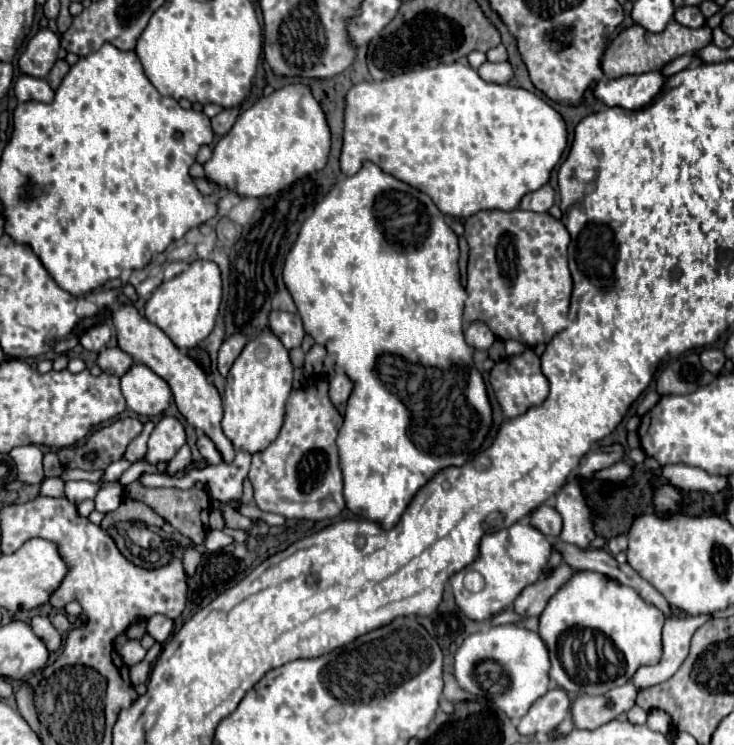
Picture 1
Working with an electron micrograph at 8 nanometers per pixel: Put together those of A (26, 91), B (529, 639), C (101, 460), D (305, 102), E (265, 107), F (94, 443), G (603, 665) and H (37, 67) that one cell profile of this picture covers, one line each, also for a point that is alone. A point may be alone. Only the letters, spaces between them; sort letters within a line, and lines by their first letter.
A
B
C F
D E
G
H

